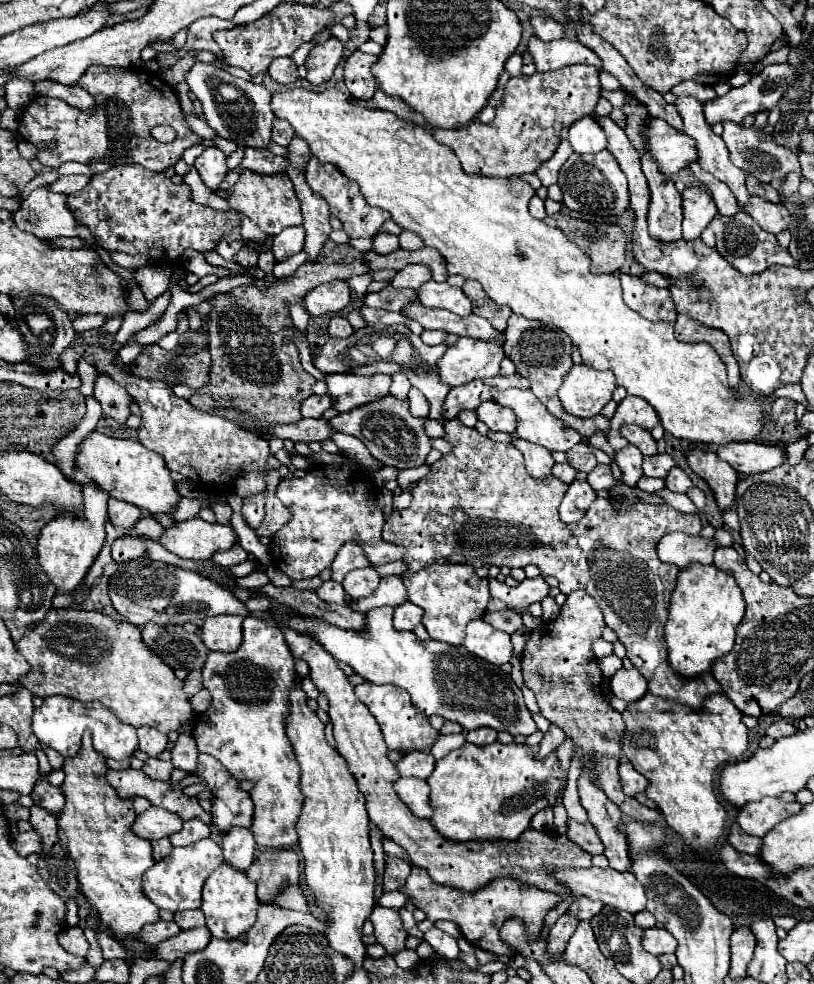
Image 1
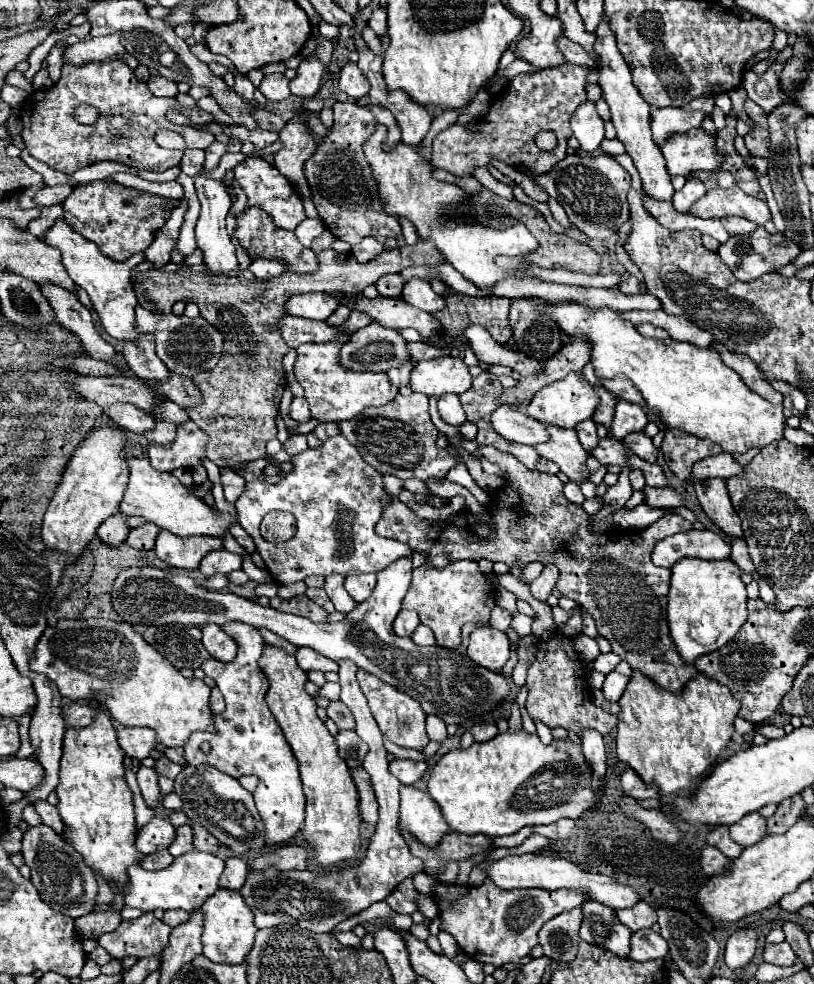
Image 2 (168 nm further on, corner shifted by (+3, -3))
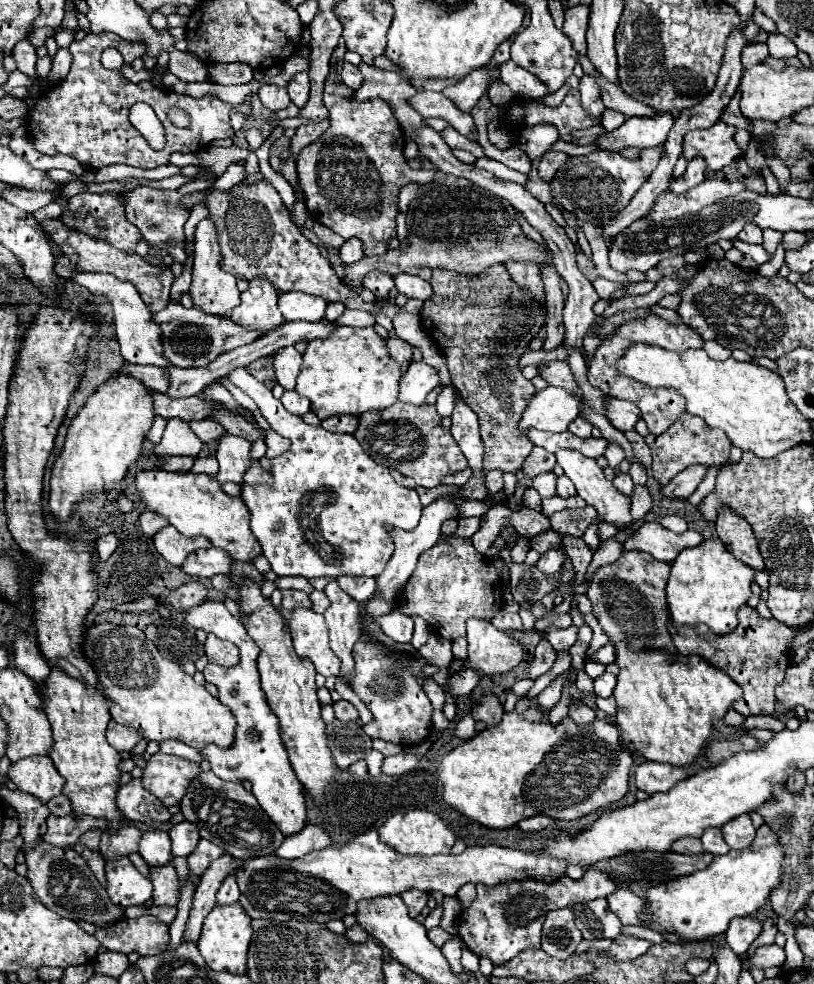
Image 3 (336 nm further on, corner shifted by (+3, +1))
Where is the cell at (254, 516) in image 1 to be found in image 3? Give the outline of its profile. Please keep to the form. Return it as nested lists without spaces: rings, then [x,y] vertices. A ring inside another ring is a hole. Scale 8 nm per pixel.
[[[244,367],[234,369],[228,375],[228,379],[258,405],[260,413],[270,423],[270,427],[278,435],[288,437],[292,443],[286,453],[270,461],[274,469],[274,489],[268,489],[264,485],[242,487],[242,499],[252,513],[252,521],[250,521],[252,533],[260,541],[264,557],[270,561],[272,571],[278,577],[302,575],[306,579],[341,575],[358,576],[358,573],[366,573],[364,577],[378,577],[394,553],[394,543],[386,533],[386,525],[400,529],[414,529],[422,513],[418,493],[414,489],[396,483],[384,465],[374,463],[364,453],[364,449],[360,447],[354,435],[330,433],[322,427],[306,425],[298,415],[288,413],[280,403],[280,399],[276,399],[272,391],[266,385],[262,385],[258,379],[254,379]]]

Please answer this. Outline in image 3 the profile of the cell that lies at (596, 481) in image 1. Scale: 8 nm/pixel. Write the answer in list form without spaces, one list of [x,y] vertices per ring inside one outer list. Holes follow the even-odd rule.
[[[608,443],[604,457],[608,459],[610,467],[616,467],[616,465],[620,465],[626,459],[626,455],[622,453],[622,449],[618,449],[618,445],[614,445],[614,443]]]

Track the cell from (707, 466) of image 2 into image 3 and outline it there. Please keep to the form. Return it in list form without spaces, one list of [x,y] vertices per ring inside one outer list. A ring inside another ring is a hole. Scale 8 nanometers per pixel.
[[[692,465],[678,473],[668,485],[662,487],[662,495],[668,499],[686,499],[692,495],[692,491],[698,487],[698,483],[704,479],[708,467],[704,465]]]

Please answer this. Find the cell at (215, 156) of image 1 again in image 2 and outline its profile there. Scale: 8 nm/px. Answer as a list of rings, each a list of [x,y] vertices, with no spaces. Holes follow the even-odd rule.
[[[202,171],[200,175],[194,177],[194,185],[196,185],[196,193],[198,193],[198,199],[200,199],[200,205],[202,205],[202,211],[200,211],[200,219],[196,223],[196,243],[198,243],[198,249],[202,249],[204,253],[204,263],[208,265],[208,269],[212,273],[226,273],[226,271],[232,271],[238,267],[238,261],[236,261],[236,253],[234,253],[234,245],[226,233],[226,215],[230,211],[230,195],[226,193],[226,187],[222,181],[216,181],[210,177],[210,171]]]

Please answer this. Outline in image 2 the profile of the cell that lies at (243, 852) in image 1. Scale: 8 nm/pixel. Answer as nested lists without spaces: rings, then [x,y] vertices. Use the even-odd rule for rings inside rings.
[[[228,857],[224,873],[220,877],[220,887],[238,891],[248,877],[248,865],[240,857]]]

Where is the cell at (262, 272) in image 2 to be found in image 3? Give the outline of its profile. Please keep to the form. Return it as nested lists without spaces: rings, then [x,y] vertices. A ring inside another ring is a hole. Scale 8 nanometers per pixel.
[[[258,277],[252,279],[248,289],[242,293],[242,303],[232,309],[232,321],[246,325],[246,329],[258,329],[258,335],[264,335],[284,323],[284,317],[276,305],[278,291],[270,281]]]

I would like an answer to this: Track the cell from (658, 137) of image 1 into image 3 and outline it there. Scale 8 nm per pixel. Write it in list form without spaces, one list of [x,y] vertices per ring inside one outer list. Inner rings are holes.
[[[718,121],[710,129],[690,131],[684,137],[684,157],[686,161],[694,157],[704,157],[708,169],[720,171],[742,155],[742,149],[734,141],[736,127]]]

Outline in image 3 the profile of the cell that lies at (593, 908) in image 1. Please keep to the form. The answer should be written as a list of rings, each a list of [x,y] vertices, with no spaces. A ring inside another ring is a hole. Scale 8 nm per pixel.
[[[556,909],[546,915],[542,927],[542,949],[548,955],[556,959],[568,959],[574,955],[580,941],[582,935],[574,925],[572,909]]]

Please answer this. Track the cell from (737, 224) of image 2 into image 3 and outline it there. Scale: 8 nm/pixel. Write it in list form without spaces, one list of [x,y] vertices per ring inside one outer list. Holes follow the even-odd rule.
[[[746,223],[744,229],[740,231],[738,239],[740,239],[740,241],[746,241],[746,243],[756,243],[756,245],[758,245],[758,243],[762,243],[762,229],[758,229],[756,225]]]

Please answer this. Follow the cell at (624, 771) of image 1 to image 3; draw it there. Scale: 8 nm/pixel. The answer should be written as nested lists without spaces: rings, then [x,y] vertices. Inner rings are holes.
[[[644,761],[642,765],[638,765],[636,775],[634,775],[636,787],[646,791],[648,795],[668,791],[670,787],[674,787],[678,781],[686,777],[688,777],[686,769],[674,769],[672,765],[650,763],[650,761]]]

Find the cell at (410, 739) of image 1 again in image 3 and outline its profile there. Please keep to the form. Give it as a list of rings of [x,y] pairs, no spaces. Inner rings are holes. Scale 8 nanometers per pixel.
[[[362,637],[356,641],[352,653],[356,667],[350,687],[366,703],[374,717],[368,725],[364,725],[364,733],[372,739],[384,739],[404,747],[426,741],[432,733],[432,705],[422,685],[414,681],[414,673],[408,669],[398,669],[398,665],[394,665],[394,657],[390,657],[386,649],[378,649],[378,645],[362,641]]]

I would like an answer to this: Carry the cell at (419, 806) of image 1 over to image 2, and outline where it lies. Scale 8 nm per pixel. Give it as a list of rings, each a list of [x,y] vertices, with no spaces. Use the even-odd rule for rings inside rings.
[[[410,785],[400,787],[400,825],[424,845],[436,845],[448,833],[448,825],[432,797]]]

